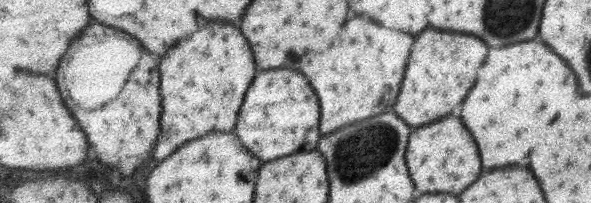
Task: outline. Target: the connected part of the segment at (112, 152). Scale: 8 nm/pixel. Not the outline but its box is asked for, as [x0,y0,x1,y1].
[56,21,162,165]

